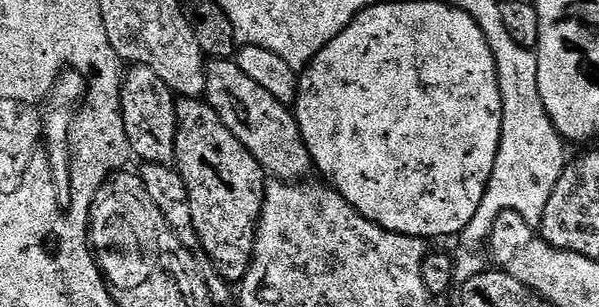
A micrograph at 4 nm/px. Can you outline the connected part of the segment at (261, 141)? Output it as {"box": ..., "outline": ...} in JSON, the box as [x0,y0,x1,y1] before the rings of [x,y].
{"box":[203,59,313,183],"outline":[[[212,59],[207,62],[203,100],[207,101],[208,106],[215,111],[218,119],[222,119],[222,123],[226,123],[226,127],[234,135],[234,139],[238,139],[238,143],[242,143],[242,147],[246,147],[246,151],[250,151],[250,155],[254,155],[254,159],[269,178],[296,183],[307,178],[304,176],[308,172],[310,174],[313,172],[312,156],[308,154],[308,148],[304,146],[295,112],[278,99],[274,99],[274,95],[270,95],[270,91],[258,87],[258,83],[254,83],[254,79],[250,79],[250,75],[246,75],[246,71],[242,71],[242,67],[238,67],[235,60]]]}

